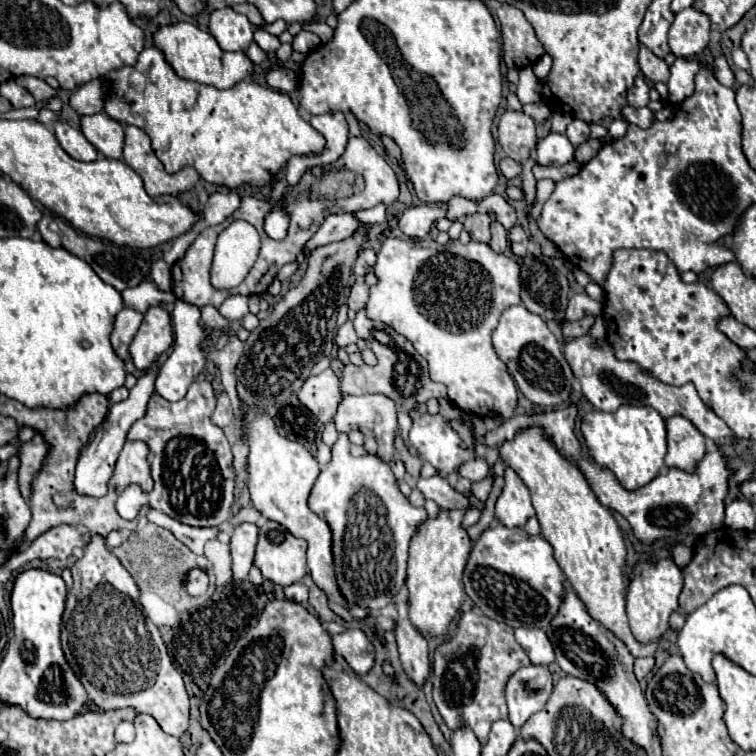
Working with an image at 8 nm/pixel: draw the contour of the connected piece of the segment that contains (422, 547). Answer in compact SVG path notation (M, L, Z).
M440 510L436 518L426 518L418 524L416 534L410 540L408 556L408 600L410 600L410 622L424 634L444 634L448 624L462 604L462 570L468 560L472 540L462 526L464 512Z

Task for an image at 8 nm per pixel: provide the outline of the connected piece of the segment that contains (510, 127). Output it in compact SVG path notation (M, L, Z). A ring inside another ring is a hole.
M506 110L500 116L498 122L498 142L504 148L506 156L516 160L518 164L524 164L536 146L536 128L534 120L526 116L524 112L514 112ZM502 134L502 140L500 140Z

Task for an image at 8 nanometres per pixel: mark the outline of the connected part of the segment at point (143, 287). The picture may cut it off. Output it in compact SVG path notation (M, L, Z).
M142 282L136 288L124 290L122 300L126 306L130 306L138 312L146 312L150 306L156 306L162 302L174 302L174 296L172 296L172 292L158 290L152 282Z

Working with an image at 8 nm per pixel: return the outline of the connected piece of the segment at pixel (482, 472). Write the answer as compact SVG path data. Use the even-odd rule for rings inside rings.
M470 460L470 462L462 462L458 466L458 474L476 482L476 480L482 480L486 474L488 474L488 464L484 460Z

